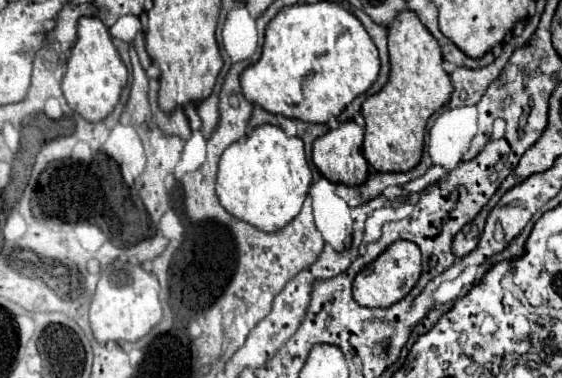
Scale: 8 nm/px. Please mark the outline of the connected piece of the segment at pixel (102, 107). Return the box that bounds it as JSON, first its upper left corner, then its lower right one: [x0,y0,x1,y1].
[61,18,129,122]

